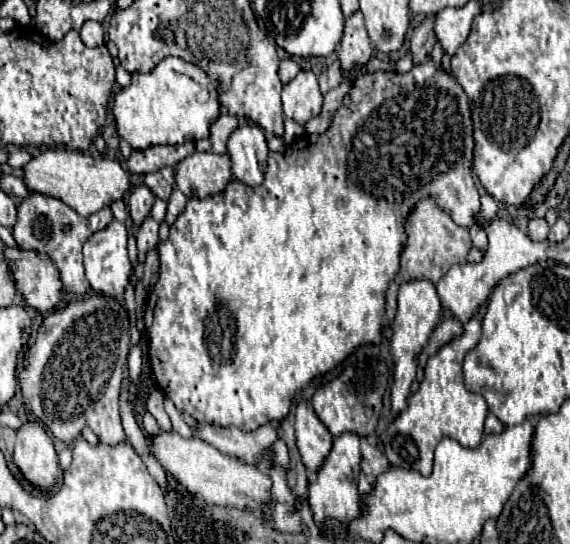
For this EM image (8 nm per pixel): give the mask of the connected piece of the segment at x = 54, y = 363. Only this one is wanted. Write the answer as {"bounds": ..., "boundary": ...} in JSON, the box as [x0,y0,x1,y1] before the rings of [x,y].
{"bounds":[20,295,130,445],"boundary":[[[92,295],[78,303],[66,303],[66,307],[50,313],[36,335],[34,347],[26,353],[24,371],[20,375],[20,391],[26,409],[32,411],[56,439],[72,443],[82,427],[90,427],[100,441],[118,445],[126,441],[126,433],[118,415],[118,393],[124,379],[124,365],[130,351],[130,321],[124,309],[124,299],[112,299],[104,295]]]}

